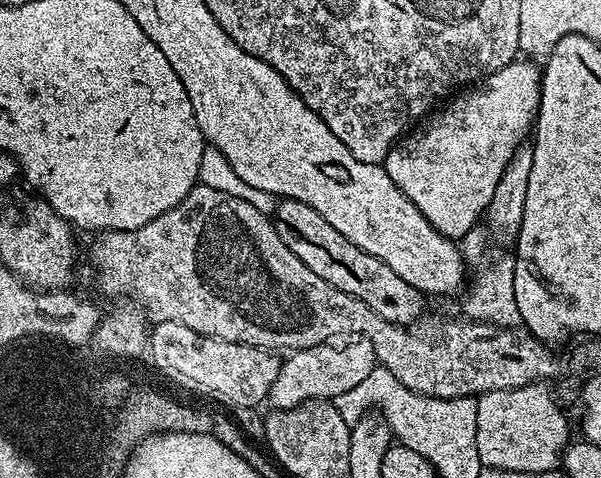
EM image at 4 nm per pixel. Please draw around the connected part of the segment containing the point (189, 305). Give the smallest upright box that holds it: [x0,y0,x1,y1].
[92,183,564,399]

